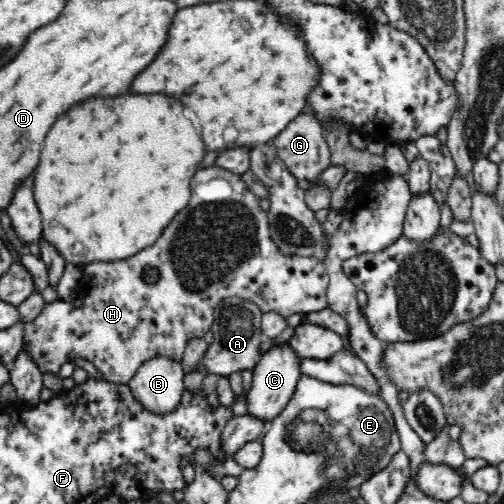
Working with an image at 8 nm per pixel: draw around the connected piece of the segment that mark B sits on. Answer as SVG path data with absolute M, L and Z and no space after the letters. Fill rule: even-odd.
M152 358L128 383L132 397L158 417L173 413L180 404L184 389L184 368L180 361Z

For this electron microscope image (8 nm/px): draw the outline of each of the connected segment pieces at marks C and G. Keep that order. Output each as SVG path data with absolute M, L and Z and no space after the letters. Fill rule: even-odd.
M288 343L272 348L261 358L261 362L253 369L253 382L246 394L247 413L268 426L284 410L296 390L302 376L301 359Z
M312 111L302 112L294 117L294 120L291 120L288 126L270 142L276 147L285 167L298 179L306 178L310 182L316 182L320 173L330 166L331 154L325 139L324 128L320 119Z

